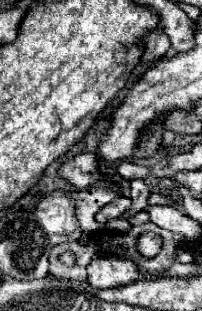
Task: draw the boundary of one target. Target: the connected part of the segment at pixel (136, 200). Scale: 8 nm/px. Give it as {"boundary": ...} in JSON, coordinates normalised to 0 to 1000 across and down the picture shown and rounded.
{"boundary":[[[653,579],[644,585],[644,637],[653,637],[653,669],[604,695],[604,701],[634,701],[693,675],[723,669],[723,643],[733,643],[733,624],[743,624],[743,605],[723,598],[713,579]]]}

